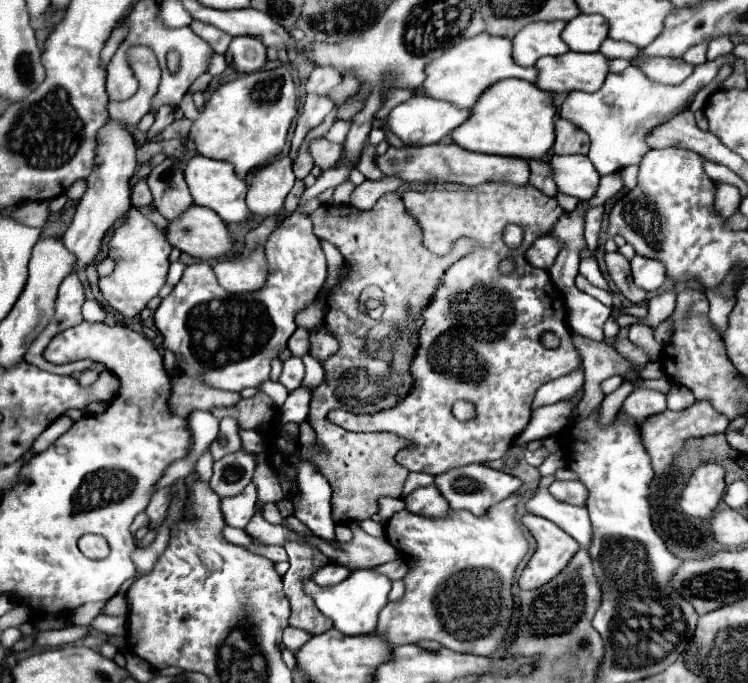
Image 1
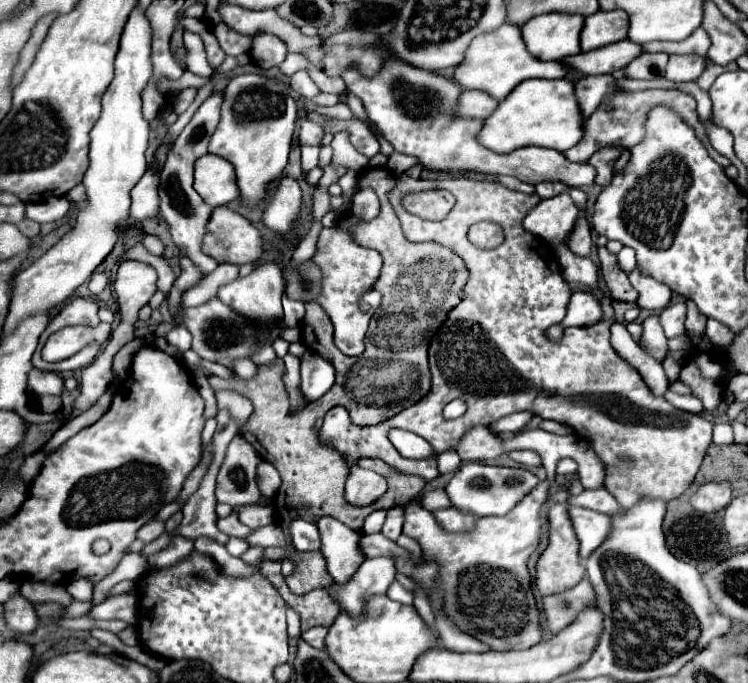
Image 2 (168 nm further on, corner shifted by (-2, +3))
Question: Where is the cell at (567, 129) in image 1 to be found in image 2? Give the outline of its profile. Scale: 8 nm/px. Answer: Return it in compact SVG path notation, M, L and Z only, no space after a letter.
M647 89L647 91L615 91L607 97L607 101L603 105L597 107L597 111L587 119L585 123L585 137L583 141L579 141L579 145L571 147L569 151L565 151L565 157L573 163L583 163L587 161L593 153L601 151L603 147L627 147L631 149L633 145L637 145L641 139L643 139L643 121L645 121L645 115L647 115L647 109L651 105L657 105L657 103L663 103L663 105L671 105L691 127L695 127L697 131L697 137L701 137L701 141L705 143L705 147L709 149L709 155L724 168L731 165L731 162L727 157L717 153L713 149L713 145L707 141L707 129L705 129L705 123L699 119L697 115L697 103L691 95L687 93L681 93L677 89Z

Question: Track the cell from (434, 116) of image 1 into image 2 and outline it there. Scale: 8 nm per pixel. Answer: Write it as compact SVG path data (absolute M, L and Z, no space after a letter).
M467 89L463 93L463 97L459 99L457 113L461 117L481 117L481 119L487 119L497 109L497 105L499 105L499 101L493 99L491 95L487 95L485 91Z

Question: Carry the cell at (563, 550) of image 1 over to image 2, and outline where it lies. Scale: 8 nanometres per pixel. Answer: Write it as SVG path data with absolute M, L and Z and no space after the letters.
M557 503L549 509L549 547L537 561L537 587L541 595L557 595L575 587L585 577L585 567L579 557L579 539L569 519L569 503Z

